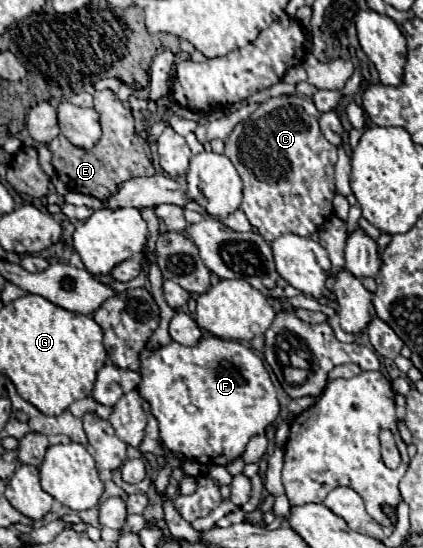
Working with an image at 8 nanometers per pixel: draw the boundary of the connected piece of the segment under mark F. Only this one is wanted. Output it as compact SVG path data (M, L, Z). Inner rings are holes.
M205 336L197 346L181 346L171 342L157 352L143 350L139 374L141 384L137 390L149 402L151 412L159 422L159 432L165 446L185 454L187 460L195 460L205 466L227 466L235 458L243 456L247 442L257 434L265 434L267 426L271 426L279 416L275 386L261 358L235 340Z

